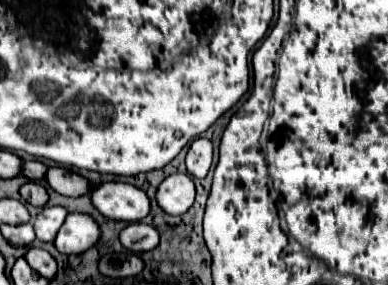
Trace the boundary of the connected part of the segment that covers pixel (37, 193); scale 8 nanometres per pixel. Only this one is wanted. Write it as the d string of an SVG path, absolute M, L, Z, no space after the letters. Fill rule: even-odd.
M27 182L21 186L21 198L33 206L45 206L49 200L49 194L47 194L45 186L41 186L37 182Z

